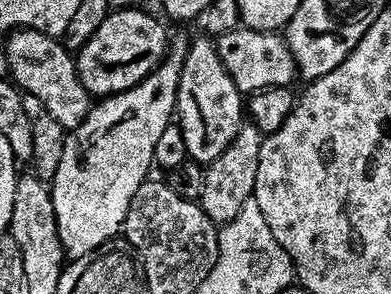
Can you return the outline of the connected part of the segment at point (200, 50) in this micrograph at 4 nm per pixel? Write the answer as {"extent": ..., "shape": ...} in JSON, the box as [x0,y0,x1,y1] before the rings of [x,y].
{"extent":[177,37,245,167],"shape":[[[207,37],[194,38],[187,53],[185,67],[179,88],[177,124],[183,129],[185,147],[190,160],[204,167],[212,165],[229,147],[245,124],[245,97],[239,92],[227,73],[225,63],[219,54],[219,46]]]}

